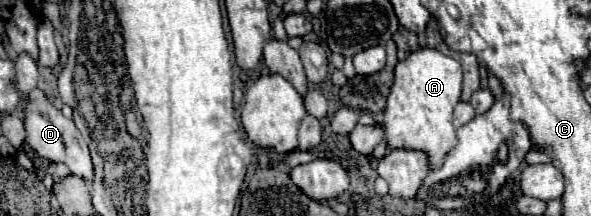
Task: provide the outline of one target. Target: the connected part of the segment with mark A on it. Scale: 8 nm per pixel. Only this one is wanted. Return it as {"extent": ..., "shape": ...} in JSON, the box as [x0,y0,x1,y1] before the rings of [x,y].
{"extent":[384,48,462,168],"shape":[[[432,48],[410,52],[406,60],[398,62],[394,70],[394,86],[384,108],[384,130],[388,146],[426,152],[430,168],[440,168],[446,152],[450,152],[450,148],[456,144],[452,110],[460,102],[460,90],[462,68],[454,58]]]}

